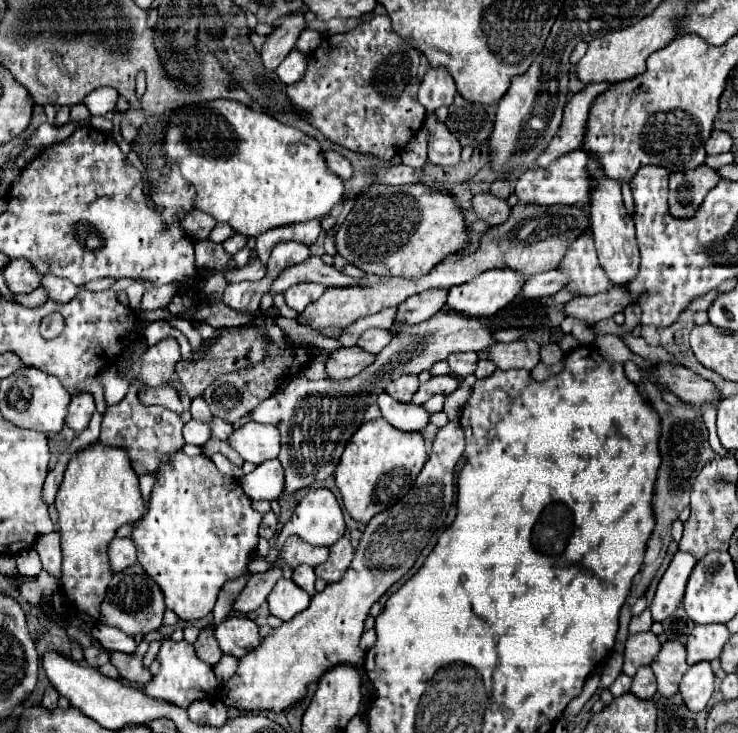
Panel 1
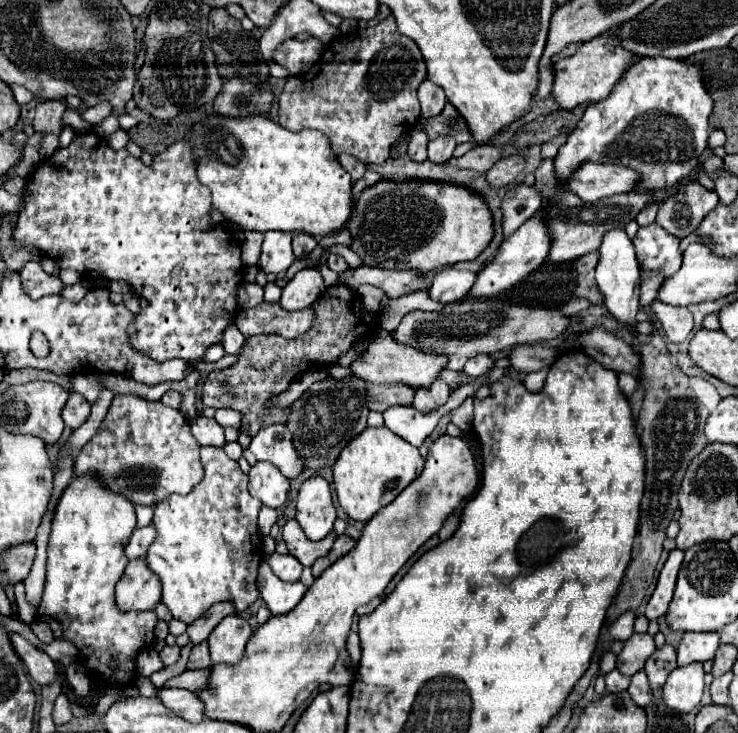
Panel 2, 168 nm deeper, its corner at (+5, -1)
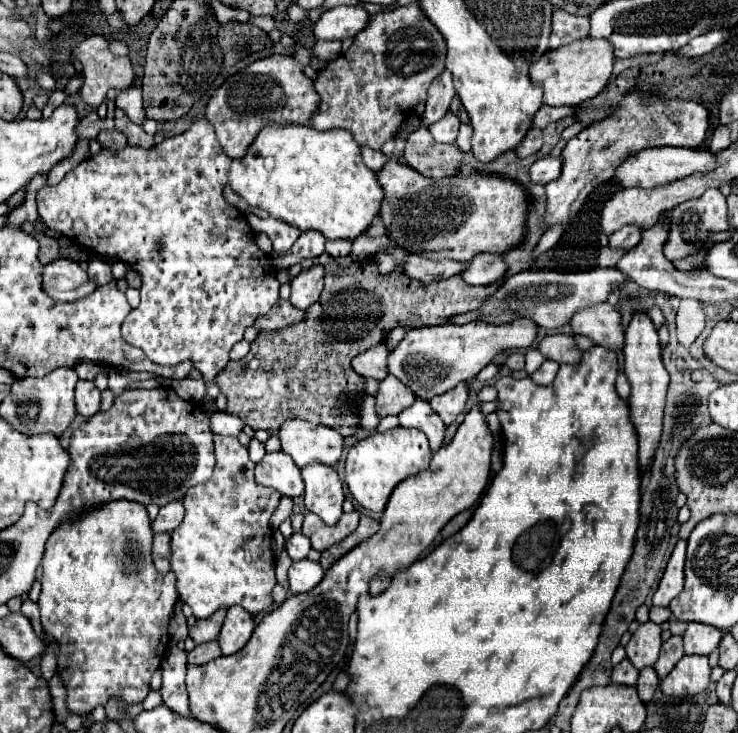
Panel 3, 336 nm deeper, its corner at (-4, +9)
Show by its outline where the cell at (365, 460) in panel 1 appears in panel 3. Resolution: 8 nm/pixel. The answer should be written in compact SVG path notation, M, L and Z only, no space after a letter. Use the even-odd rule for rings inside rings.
M396 427L386 433L374 433L362 441L358 441L348 451L346 459L346 483L352 493L352 497L368 511L382 513L394 487L404 481L406 477L418 475L420 471L426 471L430 465L432 451L428 447L428 441L424 433L418 429L404 429Z

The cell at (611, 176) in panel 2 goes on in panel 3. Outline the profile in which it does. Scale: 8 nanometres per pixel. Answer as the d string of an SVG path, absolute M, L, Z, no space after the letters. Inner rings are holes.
M660 147L636 153L628 157L614 173L614 181L622 187L644 187L654 189L660 185L668 185L678 179L686 179L692 173L706 173L718 167L718 159L712 151L698 151L698 149L680 149L680 147Z

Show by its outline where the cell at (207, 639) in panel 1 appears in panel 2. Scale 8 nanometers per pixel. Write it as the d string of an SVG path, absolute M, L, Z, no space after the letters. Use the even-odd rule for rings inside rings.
M207 641L195 645L191 649L191 655L189 655L189 661L187 661L187 669L205 669L211 665L211 657L209 657L209 647L207 647Z

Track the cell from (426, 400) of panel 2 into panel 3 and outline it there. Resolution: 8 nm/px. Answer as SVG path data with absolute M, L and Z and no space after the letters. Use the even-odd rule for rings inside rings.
M456 385L456 389L452 389L440 397L432 397L430 407L442 417L442 421L446 425L450 425L462 413L466 399L468 399L468 385Z

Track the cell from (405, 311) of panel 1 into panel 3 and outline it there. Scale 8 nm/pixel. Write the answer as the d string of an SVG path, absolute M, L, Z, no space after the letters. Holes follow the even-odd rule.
M482 253L468 263L468 269L462 273L462 279L468 285L490 285L502 279L506 271L508 271L508 265L500 255Z

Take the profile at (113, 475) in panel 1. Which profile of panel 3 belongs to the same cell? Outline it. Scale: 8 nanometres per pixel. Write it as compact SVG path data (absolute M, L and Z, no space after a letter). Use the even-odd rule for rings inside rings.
M112 501L112 505L104 505L98 511L84 511L82 517L74 523L60 525L50 539L46 541L46 551L42 557L42 585L44 589L40 591L38 607L40 607L40 621L44 629L44 645L50 647L50 641L58 645L58 677L62 679L62 685L66 689L66 709L68 713L76 715L86 715L96 709L96 705L106 705L108 699L120 699L124 707L142 703L144 697L150 691L150 677L152 673L160 667L160 661L168 649L170 635L168 635L168 621L174 611L174 605L178 601L178 591L176 591L176 575L168 571L166 575L158 573L154 563L152 563L152 521L146 513L146 507L134 503L134 501Z

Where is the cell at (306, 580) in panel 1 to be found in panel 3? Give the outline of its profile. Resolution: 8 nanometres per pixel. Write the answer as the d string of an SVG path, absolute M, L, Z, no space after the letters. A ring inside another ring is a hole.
M292 533L286 539L286 553L290 555L292 561L306 559L308 551L310 551L310 539L304 533Z

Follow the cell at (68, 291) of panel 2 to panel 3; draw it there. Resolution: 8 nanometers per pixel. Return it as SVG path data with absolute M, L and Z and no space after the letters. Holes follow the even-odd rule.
M98 257L88 261L88 275L92 277L92 281L96 281L96 285L106 285L106 283L110 283L114 279L110 263L102 261Z

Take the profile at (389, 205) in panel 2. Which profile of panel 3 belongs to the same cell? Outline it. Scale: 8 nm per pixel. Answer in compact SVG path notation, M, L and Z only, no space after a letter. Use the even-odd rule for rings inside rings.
M390 159L384 169L378 171L378 181L386 193L380 217L394 247L400 245L416 255L432 259L454 259L468 263L478 253L502 255L514 247L520 247L526 237L530 195L512 179L496 175L430 179L398 159ZM408 237L414 237L414 243L408 243Z

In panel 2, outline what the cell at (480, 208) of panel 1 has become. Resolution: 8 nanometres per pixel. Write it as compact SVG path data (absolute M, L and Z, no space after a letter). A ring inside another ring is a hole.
M515 185L513 189L509 189L501 201L503 237L511 235L519 227L519 223L525 223L539 209L541 209L541 195L535 191L535 187Z

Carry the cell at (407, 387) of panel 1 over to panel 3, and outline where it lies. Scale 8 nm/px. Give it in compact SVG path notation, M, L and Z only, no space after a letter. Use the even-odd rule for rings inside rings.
M388 375L384 381L380 381L380 393L376 395L376 413L378 417L398 415L414 401L416 397L412 397L412 391L396 377Z

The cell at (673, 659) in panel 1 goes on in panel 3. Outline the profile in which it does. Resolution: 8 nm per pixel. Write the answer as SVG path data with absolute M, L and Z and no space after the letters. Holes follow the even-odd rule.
M670 637L666 643L662 643L662 649L660 649L660 657L654 665L656 673L660 679L664 679L672 669L674 665L684 657L684 649L682 649L682 637Z

